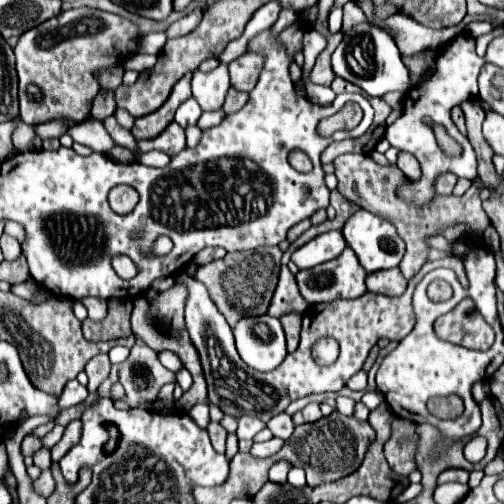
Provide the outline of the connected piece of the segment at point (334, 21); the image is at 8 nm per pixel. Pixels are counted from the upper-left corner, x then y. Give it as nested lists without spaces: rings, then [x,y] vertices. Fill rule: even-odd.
[[[338,7],[329,14],[329,30],[331,33],[339,32],[342,28],[343,8]]]

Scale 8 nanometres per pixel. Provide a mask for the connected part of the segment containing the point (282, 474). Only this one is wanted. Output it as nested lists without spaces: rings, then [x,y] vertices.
[[[277,462],[271,470],[269,470],[269,480],[271,482],[279,482],[279,484],[283,484],[283,482],[287,482],[287,472],[289,472],[289,468],[291,468],[291,464],[289,462]]]

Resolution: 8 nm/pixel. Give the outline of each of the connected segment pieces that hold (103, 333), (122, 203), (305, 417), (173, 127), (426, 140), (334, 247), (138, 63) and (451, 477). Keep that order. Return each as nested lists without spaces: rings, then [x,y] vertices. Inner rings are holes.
[[[109,300],[109,312],[103,322],[91,322],[89,318],[83,320],[83,336],[91,342],[131,336],[131,310],[131,300]]]
[[[115,186],[109,192],[109,204],[117,214],[129,214],[137,206],[139,194],[131,186]]]
[[[309,404],[305,406],[301,412],[293,414],[293,424],[299,426],[299,424],[305,424],[305,422],[317,422],[321,418],[321,410],[319,410],[319,404]]]
[[[173,122],[173,124],[169,124],[169,128],[165,128],[165,132],[161,132],[161,136],[155,136],[153,140],[137,142],[137,148],[141,152],[161,150],[169,156],[175,156],[177,152],[181,152],[185,148],[185,132],[177,122]]]
[[[467,32],[463,34],[457,34],[455,38],[451,38],[447,44],[443,44],[437,52],[437,60],[435,60],[435,66],[439,66],[439,70],[433,72],[433,76],[429,76],[429,80],[425,80],[423,84],[415,86],[409,90],[409,94],[405,96],[405,102],[403,102],[403,114],[399,120],[395,120],[385,138],[389,140],[391,146],[397,146],[401,150],[407,150],[411,152],[419,164],[421,164],[421,170],[423,170],[423,178],[417,180],[417,182],[407,182],[405,186],[399,188],[401,196],[405,196],[407,200],[413,200],[417,204],[425,204],[429,202],[433,196],[435,196],[435,190],[433,190],[433,182],[435,182],[435,176],[441,174],[441,172],[452,172],[459,178],[466,178],[473,180],[477,177],[477,158],[473,146],[469,144],[469,140],[457,130],[457,126],[453,124],[451,120],[451,108],[457,106],[459,102],[463,102],[463,98],[477,98],[479,94],[478,88],[478,75],[481,70],[481,66],[485,64],[485,60],[482,57],[477,56],[475,52],[475,38]],[[423,116],[429,116],[431,120],[443,124],[447,128],[447,132],[463,146],[463,154],[459,158],[447,158],[443,154],[443,150],[439,148],[437,140],[435,140],[435,134],[433,130],[423,124]]]
[[[331,230],[331,232],[325,232],[317,238],[313,238],[299,250],[295,250],[291,260],[297,264],[297,268],[313,268],[317,264],[337,258],[345,250],[345,246],[347,246],[347,242],[345,242],[343,234],[337,230]]]
[[[132,55],[123,62],[124,69],[135,70],[139,73],[151,69],[157,62],[155,55]]]
[[[453,468],[453,470],[441,472],[439,478],[437,478],[437,484],[445,484],[445,482],[461,482],[461,484],[467,484],[467,480],[469,480],[469,472],[467,470]]]

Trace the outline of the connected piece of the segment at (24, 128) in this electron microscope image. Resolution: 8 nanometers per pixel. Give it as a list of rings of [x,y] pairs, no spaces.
[[[17,118],[17,128],[15,128],[15,132],[13,132],[13,146],[15,146],[19,152],[27,152],[33,136],[35,136],[35,130],[33,130],[31,126],[27,126],[21,118]]]

